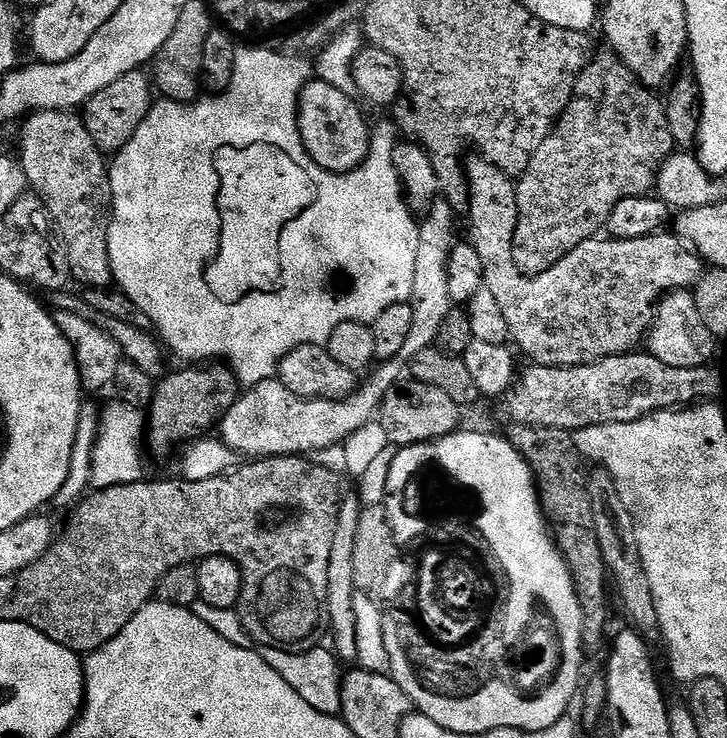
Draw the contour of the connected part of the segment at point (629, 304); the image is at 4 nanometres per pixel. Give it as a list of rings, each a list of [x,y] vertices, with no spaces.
[[[476,154],[473,157],[466,164],[466,215],[472,219],[470,240],[475,244],[478,256],[482,258],[484,287],[490,290],[490,294],[494,294],[494,298],[498,298],[498,306],[506,317],[511,343],[521,353],[524,351],[532,359],[529,361],[533,365],[577,368],[583,364],[593,364],[607,356],[623,356],[626,352],[639,349],[656,320],[661,299],[669,292],[691,289],[704,275],[706,264],[699,252],[685,244],[679,236],[665,230],[657,232],[655,236],[633,240],[587,240],[574,249],[569,259],[558,262],[555,270],[528,276],[514,260],[514,234],[518,226],[516,180],[483,156]]]

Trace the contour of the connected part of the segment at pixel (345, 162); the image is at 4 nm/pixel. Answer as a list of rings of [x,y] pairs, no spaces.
[[[321,78],[309,79],[300,92],[298,119],[300,137],[314,162],[327,172],[353,172],[364,163],[372,147],[370,124],[364,121],[353,97]]]

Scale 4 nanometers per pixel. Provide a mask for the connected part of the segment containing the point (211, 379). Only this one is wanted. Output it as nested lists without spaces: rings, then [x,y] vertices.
[[[224,362],[203,366],[184,366],[181,372],[169,371],[156,385],[156,393],[146,416],[146,444],[156,456],[168,456],[176,444],[187,445],[217,427],[242,395],[242,385]]]

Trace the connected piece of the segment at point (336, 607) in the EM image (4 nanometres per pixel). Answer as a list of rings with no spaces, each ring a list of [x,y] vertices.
[[[345,495],[340,502],[338,530],[334,534],[334,550],[330,550],[330,594],[326,596],[331,647],[338,661],[348,666],[359,661],[358,618],[354,618],[354,598],[358,594],[354,582],[354,540],[358,538],[358,520],[362,511],[359,495]]]

